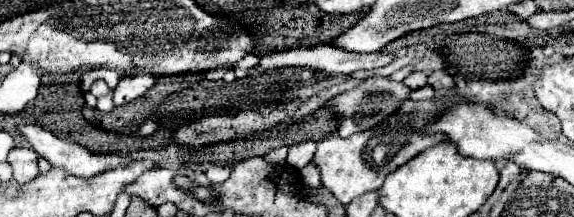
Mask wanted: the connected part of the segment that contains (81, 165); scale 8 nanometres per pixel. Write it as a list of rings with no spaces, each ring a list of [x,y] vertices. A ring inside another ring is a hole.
[[[22,126],[20,134],[30,142],[38,156],[46,158],[52,166],[64,168],[68,174],[74,174],[84,180],[96,178],[116,166],[126,166],[128,162],[134,162],[132,156],[92,152],[86,146],[56,138],[40,126]]]

